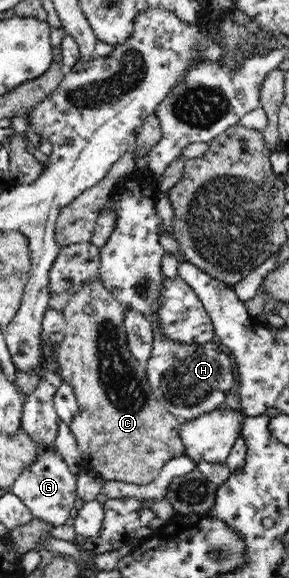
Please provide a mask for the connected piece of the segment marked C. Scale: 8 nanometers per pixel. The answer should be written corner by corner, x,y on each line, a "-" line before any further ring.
99,277
87,280
62,310
65,334
58,344
60,373
64,382
73,387
78,409
70,429
81,452
81,463
88,470
97,471
106,481
121,481
136,485
153,482
163,465
171,459
185,455
180,437
181,422
173,413
165,410
152,393
143,363
135,360
127,344
123,318
129,308
118,301
100,281

